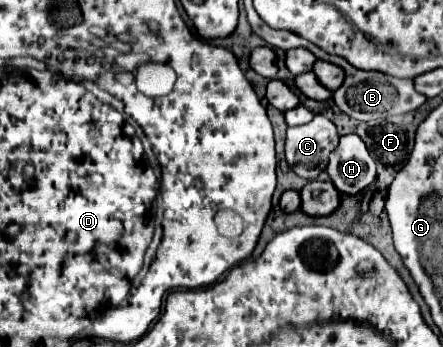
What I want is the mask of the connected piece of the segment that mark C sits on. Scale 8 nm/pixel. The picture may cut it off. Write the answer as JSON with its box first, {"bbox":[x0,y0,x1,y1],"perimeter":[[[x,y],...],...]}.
{"bbox":[287,114,339,180],"perimeter":[[[317,114],[311,122],[303,126],[287,128],[287,164],[297,176],[305,180],[315,180],[325,170],[327,158],[331,150],[335,150],[337,142],[339,134],[335,124],[323,114]]]}

